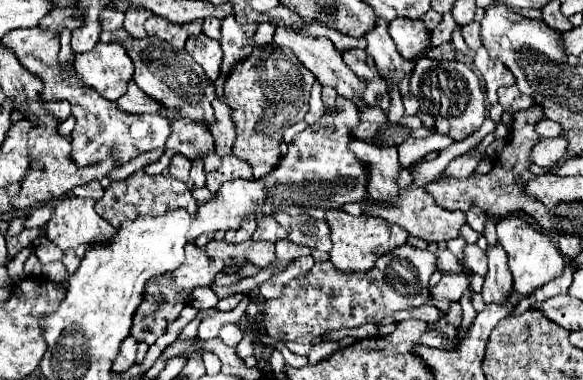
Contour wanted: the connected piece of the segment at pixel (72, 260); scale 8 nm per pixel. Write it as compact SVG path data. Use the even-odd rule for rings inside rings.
M78 247L78 249L74 249L74 251L68 251L68 253L66 253L66 259L64 259L62 263L66 265L68 273L72 273L72 271L74 271L74 267L78 267L78 263L80 263L80 259L82 259L82 251L86 251L86 247Z

